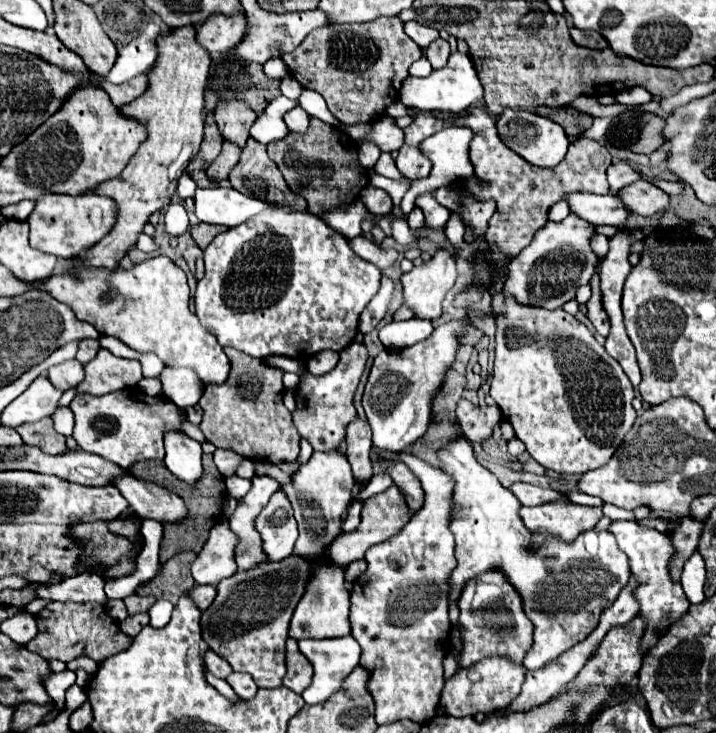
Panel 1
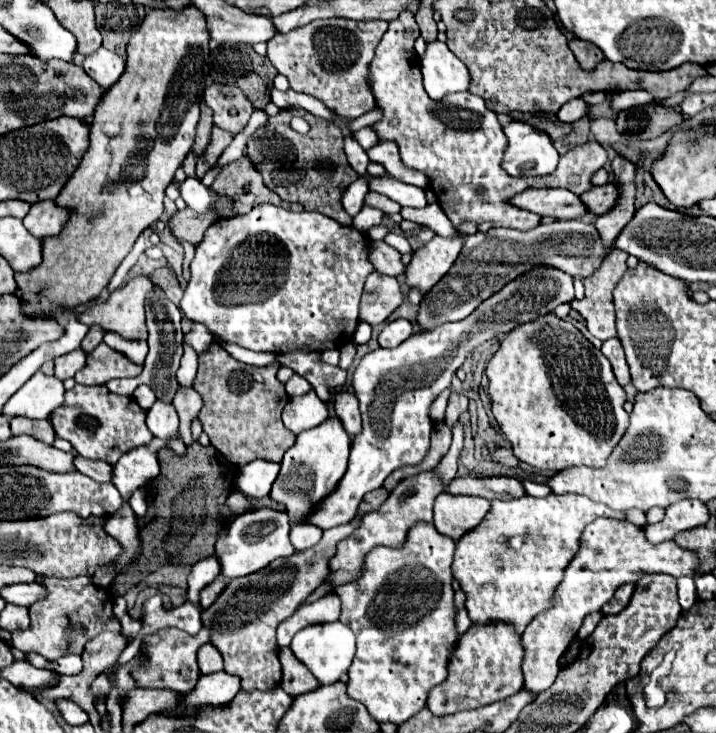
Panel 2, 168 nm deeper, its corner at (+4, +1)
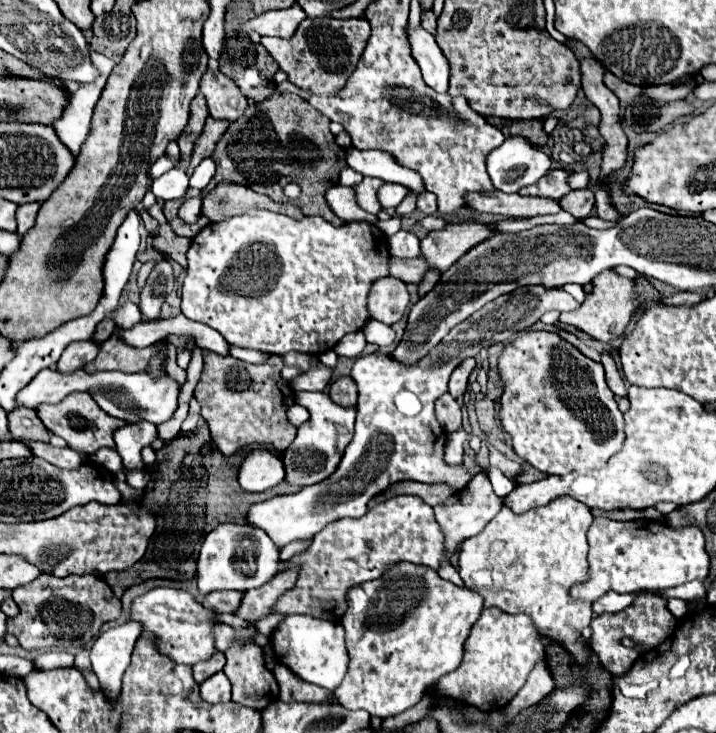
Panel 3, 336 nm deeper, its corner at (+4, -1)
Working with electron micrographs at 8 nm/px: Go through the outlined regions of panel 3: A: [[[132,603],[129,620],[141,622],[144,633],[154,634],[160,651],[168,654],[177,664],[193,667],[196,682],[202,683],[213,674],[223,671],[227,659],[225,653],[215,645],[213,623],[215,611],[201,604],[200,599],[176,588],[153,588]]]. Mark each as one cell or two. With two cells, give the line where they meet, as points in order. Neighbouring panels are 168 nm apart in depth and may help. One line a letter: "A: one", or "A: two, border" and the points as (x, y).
A: two, border (217, 647), (208, 657), (196, 662), (192, 666)

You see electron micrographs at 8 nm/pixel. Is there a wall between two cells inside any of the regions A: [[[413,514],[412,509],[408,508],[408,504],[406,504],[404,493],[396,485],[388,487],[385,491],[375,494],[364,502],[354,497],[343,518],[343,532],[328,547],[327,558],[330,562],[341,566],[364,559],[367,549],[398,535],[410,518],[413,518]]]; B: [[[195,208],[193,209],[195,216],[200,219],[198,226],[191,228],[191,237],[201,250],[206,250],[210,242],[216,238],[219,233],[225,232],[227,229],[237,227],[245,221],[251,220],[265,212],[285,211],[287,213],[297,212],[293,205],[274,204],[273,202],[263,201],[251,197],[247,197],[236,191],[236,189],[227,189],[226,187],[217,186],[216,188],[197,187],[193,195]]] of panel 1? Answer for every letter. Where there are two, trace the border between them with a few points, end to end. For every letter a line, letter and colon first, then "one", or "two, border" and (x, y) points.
A: two, border (363, 502), (360, 510), (360, 522), (352, 531), (343, 532)
B: two, border (201, 222), (222, 224), (229, 227)

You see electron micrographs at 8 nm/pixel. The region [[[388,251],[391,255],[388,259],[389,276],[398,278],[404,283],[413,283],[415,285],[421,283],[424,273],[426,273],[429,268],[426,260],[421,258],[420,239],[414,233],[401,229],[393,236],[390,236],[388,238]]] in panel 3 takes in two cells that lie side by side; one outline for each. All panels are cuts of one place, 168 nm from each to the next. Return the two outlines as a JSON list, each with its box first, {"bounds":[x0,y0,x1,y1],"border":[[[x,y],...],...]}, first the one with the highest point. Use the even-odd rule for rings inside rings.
[{"bounds":[388,229,421,258],"border":[[[401,229],[388,238],[388,251],[396,258],[419,258],[421,257],[420,239],[414,233]]]},{"bounds":[388,256,429,283],"border":[[[391,256],[388,259],[389,276],[398,278],[404,283],[421,283],[424,273],[429,268],[424,258],[403,259]]]}]

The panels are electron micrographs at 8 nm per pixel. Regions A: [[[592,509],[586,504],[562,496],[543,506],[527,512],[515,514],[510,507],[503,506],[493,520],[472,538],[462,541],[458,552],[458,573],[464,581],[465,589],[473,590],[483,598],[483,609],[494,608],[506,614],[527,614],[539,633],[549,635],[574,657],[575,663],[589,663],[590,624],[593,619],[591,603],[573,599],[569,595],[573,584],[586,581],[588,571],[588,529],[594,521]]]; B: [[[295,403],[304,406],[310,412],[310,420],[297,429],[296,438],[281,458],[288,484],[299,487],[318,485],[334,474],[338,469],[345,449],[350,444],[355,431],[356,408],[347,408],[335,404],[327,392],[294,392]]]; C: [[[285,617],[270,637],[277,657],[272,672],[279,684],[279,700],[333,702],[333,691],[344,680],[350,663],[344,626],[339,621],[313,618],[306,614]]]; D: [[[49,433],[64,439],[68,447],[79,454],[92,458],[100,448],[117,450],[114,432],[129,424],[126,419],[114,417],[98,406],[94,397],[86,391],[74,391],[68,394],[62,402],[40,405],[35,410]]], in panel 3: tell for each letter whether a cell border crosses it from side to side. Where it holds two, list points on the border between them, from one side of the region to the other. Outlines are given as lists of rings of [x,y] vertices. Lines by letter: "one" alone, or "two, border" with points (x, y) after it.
A: one
B: one
C: two, border (277, 660), (303, 679), (332, 692)
D: one

